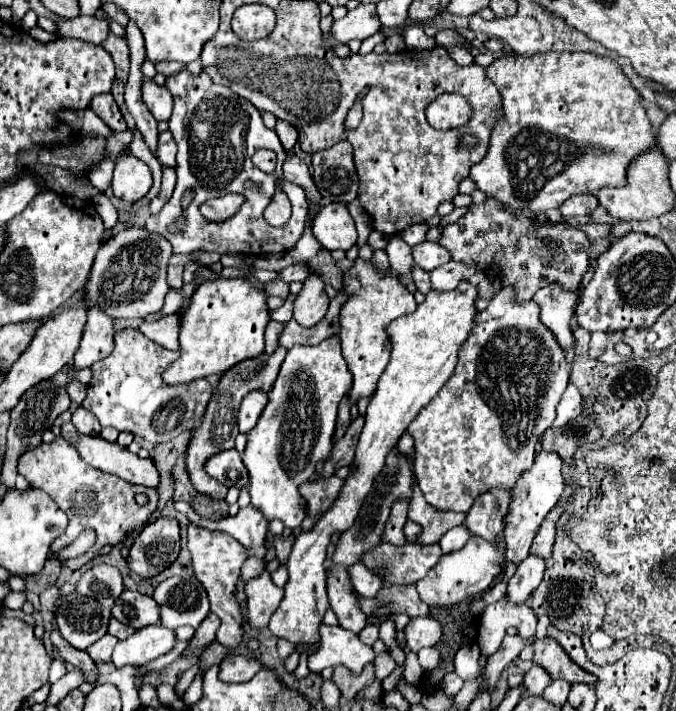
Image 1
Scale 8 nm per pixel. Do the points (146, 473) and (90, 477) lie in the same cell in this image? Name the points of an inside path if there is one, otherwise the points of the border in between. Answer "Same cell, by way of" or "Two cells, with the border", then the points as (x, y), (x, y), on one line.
Two cells, with the border (61, 436), (75, 447), (79, 457), (87, 465), (92, 465), (101, 471), (113, 474), (135, 485), (156, 488)

